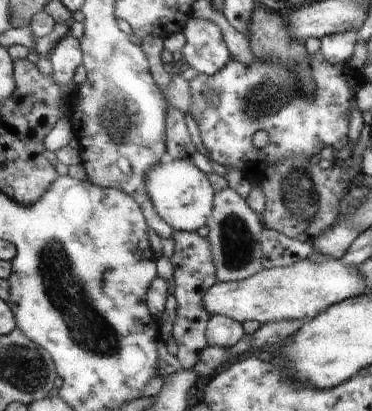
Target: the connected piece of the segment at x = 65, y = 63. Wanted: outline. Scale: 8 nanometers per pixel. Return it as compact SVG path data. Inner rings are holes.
M68 32L57 42L49 57L52 60L54 75L58 83L71 82L79 66L84 64L82 42Z

